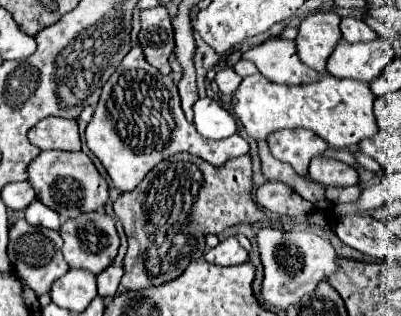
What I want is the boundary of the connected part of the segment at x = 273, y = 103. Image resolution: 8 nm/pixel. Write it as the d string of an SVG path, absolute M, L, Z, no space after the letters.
M256 73L244 77L238 91L232 97L232 113L242 121L248 135L256 141L266 141L274 131L304 127L314 131L334 149L348 149L362 139L378 133L376 119L372 115L374 95L368 83L354 79L338 79L324 73L318 83L310 85L278 85Z

